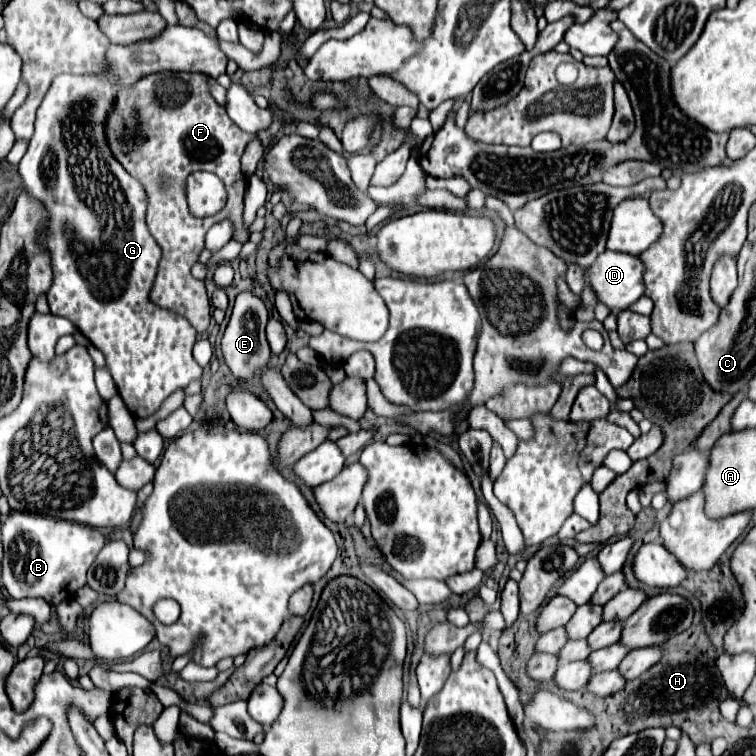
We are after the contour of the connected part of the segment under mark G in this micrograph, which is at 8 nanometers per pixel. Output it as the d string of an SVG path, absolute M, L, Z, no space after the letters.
M167 26L167 30L147 42L117 46L111 44L107 58L113 72L103 78L77 78L61 74L53 80L45 94L35 122L35 134L29 142L29 150L19 162L19 174L23 178L23 192L31 194L33 200L41 202L47 210L43 222L41 244L51 256L53 284L47 292L47 302L53 314L71 320L89 342L99 348L107 360L107 368L117 384L119 396L123 398L129 412L135 418L147 418L159 410L163 400L175 390L201 380L203 368L195 362L191 348L195 344L195 328L175 312L163 310L149 302L149 290L155 280L157 264L161 260L159 244L149 236L145 226L147 196L139 180L129 176L125 168L111 156L111 150L103 136L103 122L119 88L133 84L147 72L157 70L183 70L201 72L217 78L225 72L229 58L219 46L217 36L209 36L197 28Z

